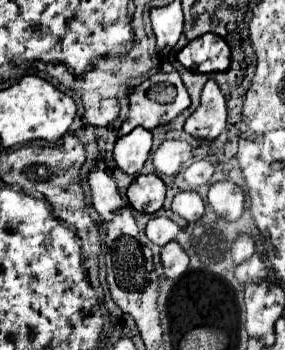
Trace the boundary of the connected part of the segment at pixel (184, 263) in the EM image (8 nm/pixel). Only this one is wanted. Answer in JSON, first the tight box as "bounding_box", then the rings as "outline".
{"bounding_box":[160,242,188,278],"outline":[[[168,242],[162,248],[160,260],[162,260],[162,268],[164,268],[164,278],[178,278],[188,268],[188,256],[180,248],[178,242]]]}

